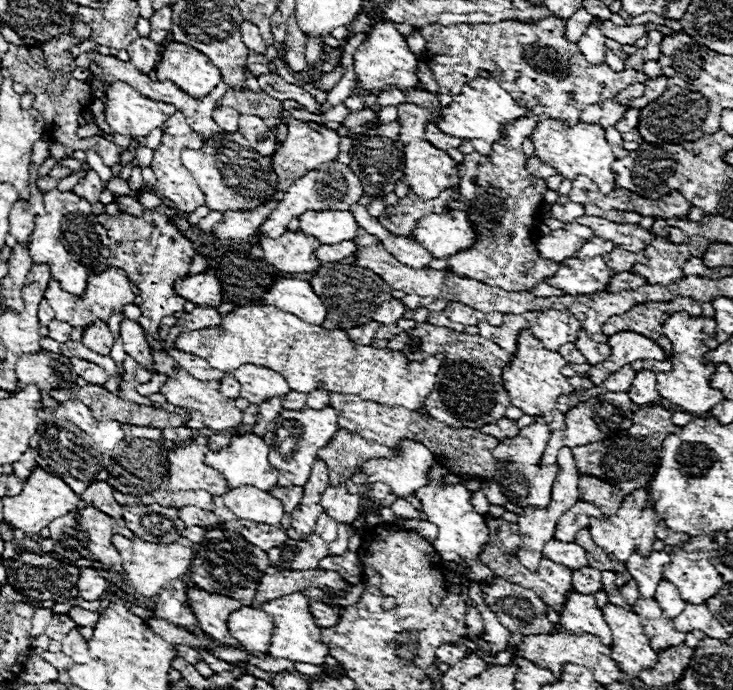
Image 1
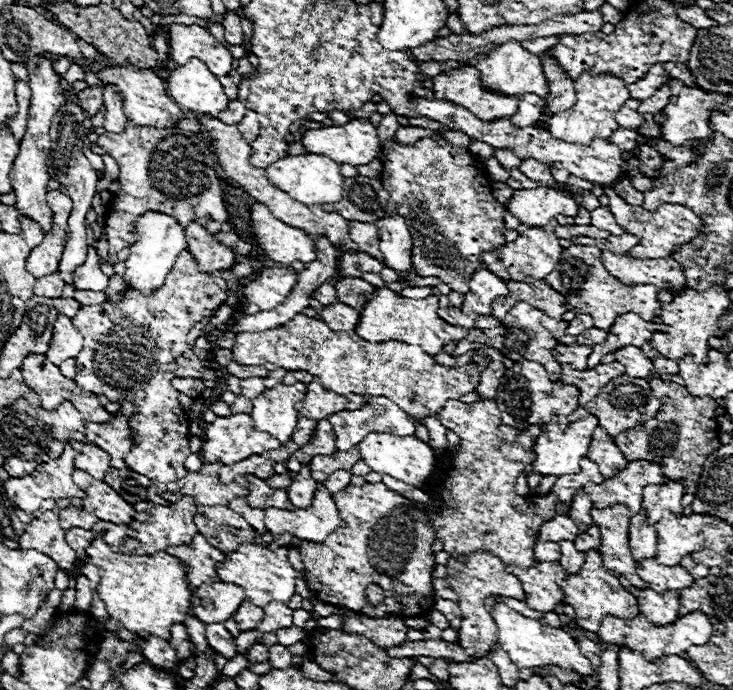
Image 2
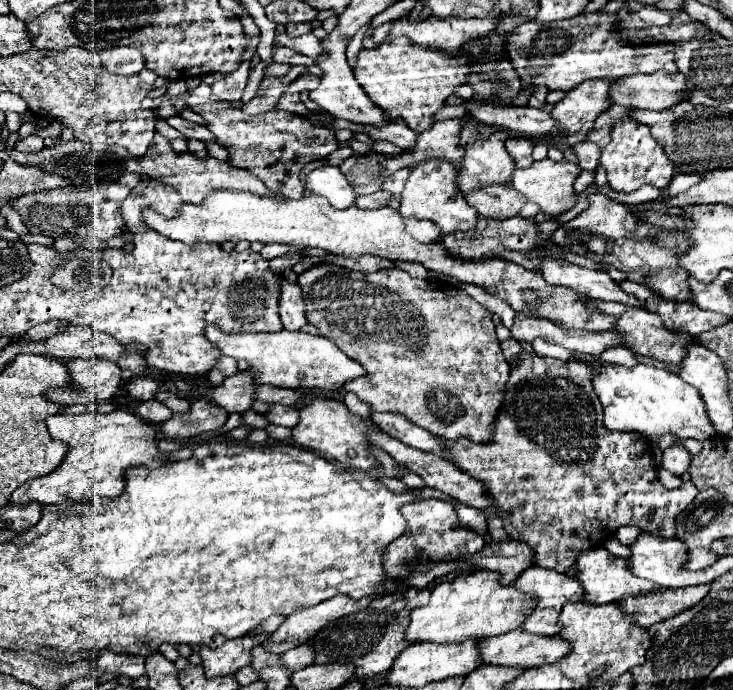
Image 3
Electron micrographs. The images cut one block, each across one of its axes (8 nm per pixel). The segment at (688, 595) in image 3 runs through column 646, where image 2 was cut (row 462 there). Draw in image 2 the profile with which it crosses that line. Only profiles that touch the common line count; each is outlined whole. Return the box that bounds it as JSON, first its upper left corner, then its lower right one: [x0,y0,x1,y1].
[586,428,628,478]

